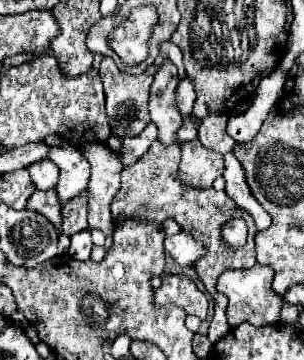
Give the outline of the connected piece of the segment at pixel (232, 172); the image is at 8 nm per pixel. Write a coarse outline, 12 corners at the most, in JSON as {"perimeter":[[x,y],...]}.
{"perimeter":[[224,154],[224,180],[234,204],[254,218],[258,232],[270,228],[270,216],[246,186],[240,162]]}

